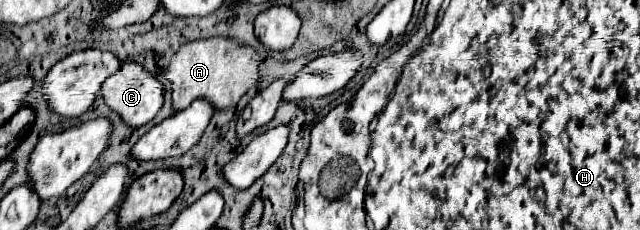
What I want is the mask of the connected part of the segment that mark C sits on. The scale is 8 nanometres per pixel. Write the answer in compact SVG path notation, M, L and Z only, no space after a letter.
M124 62L120 64L118 72L112 74L104 84L102 84L102 96L104 102L108 104L108 108L112 108L126 124L134 124L134 126L144 126L148 124L158 110L162 108L162 100L164 100L164 88L162 84L140 64L136 62Z

